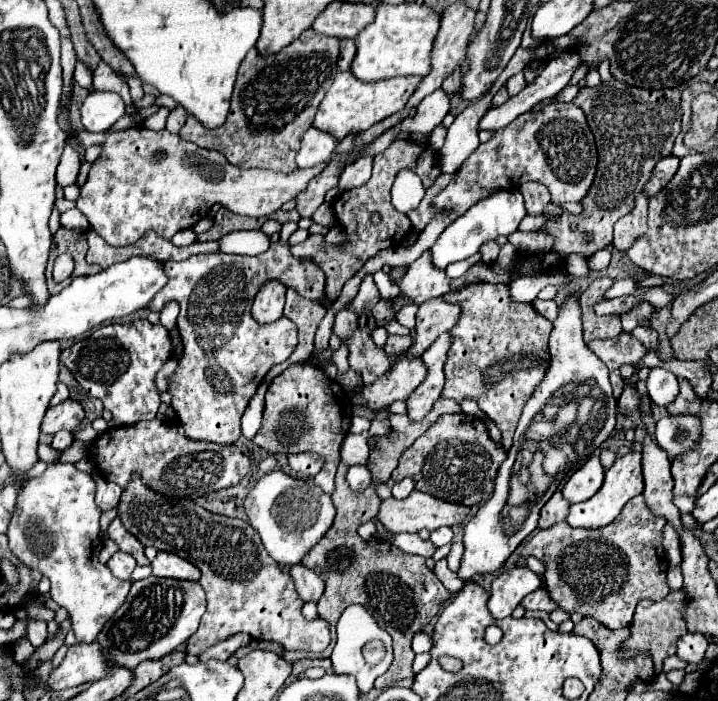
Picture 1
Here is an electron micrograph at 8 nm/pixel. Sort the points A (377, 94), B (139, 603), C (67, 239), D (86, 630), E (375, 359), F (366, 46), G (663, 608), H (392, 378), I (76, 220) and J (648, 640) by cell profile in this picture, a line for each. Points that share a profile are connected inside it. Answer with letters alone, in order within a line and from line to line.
A
B
C
D
E
F
G J
H
I

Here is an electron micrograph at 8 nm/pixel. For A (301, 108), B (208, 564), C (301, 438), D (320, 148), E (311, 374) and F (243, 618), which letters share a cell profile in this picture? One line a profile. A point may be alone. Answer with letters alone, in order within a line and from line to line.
A
B F
C E
D

